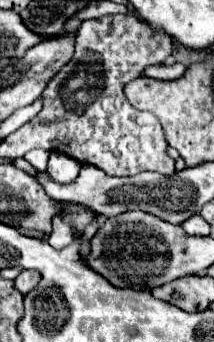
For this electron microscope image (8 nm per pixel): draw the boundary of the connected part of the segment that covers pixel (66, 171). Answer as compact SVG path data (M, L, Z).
M52 152L46 172L54 182L68 184L68 182L74 182L78 178L80 168L82 168L82 164L76 162L74 158L68 158L66 154L60 154L60 152Z

